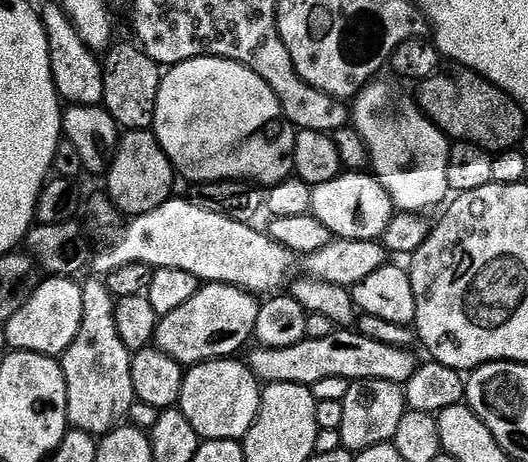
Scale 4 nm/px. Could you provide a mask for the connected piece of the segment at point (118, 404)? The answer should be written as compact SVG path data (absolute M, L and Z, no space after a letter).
M100 278L83 281L82 284L82 326L78 326L78 334L74 342L64 351L62 367L66 378L66 398L68 399L68 422L72 428L88 432L97 438L125 423L124 420L131 410L132 404L137 403L134 382L132 381L133 353L118 338L118 326L114 322L116 297L112 296L105 281Z

